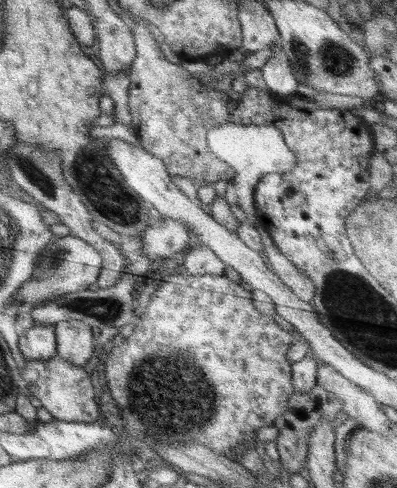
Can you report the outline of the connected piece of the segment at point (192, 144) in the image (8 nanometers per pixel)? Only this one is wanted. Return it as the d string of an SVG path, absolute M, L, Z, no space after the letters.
M135 22L131 28L137 53L128 72L129 112L138 145L163 160L165 169L172 177L184 176L197 187L227 178L232 180L236 171L220 160L207 145L208 131L228 123L230 119L228 93L207 88L189 71L165 59L160 44L144 25Z

